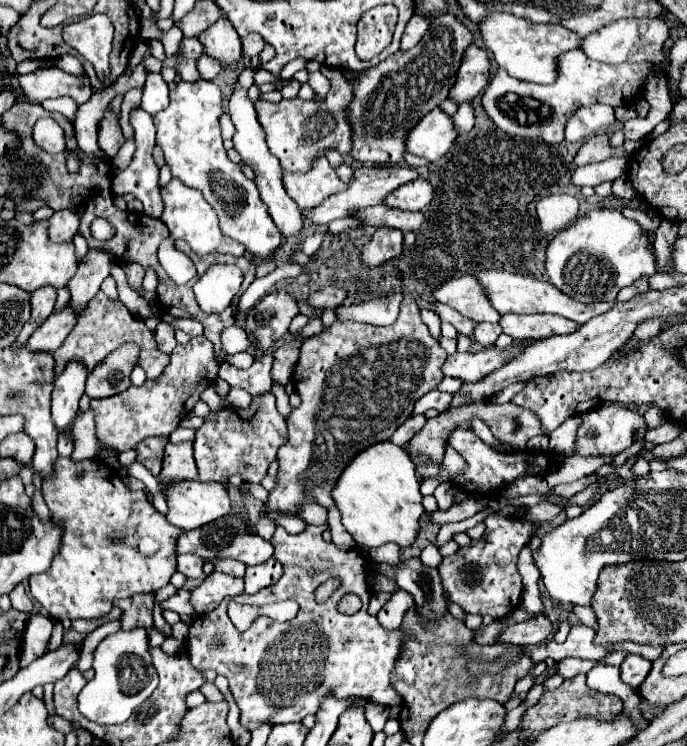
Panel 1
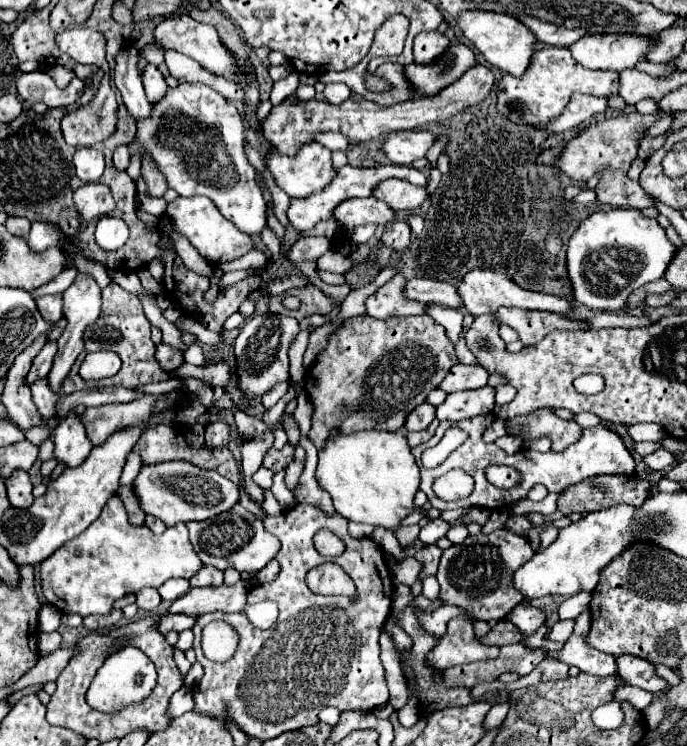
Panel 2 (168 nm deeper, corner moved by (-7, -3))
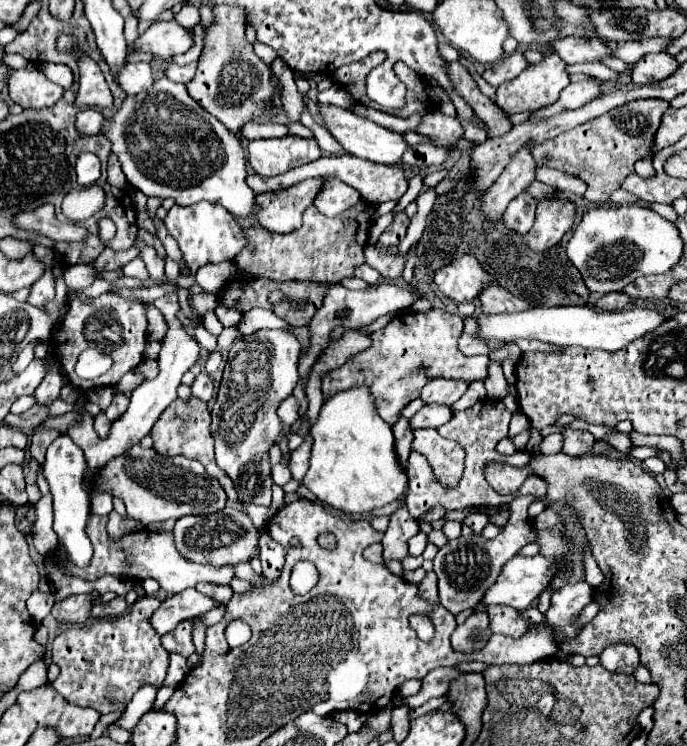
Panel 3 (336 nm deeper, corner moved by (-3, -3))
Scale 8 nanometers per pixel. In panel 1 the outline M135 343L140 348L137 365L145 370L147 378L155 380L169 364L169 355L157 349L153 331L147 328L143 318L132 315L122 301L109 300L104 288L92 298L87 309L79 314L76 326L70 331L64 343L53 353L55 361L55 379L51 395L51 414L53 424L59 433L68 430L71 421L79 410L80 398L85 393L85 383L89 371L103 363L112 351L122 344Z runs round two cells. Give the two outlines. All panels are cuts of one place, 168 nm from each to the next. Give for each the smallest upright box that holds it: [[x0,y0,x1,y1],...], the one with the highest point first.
[[53,288,169,380],[51,360,88,433]]

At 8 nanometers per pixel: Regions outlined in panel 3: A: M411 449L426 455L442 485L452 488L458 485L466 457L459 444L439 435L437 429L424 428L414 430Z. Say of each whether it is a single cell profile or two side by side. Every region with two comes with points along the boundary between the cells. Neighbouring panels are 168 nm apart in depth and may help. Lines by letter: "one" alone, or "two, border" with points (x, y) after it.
A: one

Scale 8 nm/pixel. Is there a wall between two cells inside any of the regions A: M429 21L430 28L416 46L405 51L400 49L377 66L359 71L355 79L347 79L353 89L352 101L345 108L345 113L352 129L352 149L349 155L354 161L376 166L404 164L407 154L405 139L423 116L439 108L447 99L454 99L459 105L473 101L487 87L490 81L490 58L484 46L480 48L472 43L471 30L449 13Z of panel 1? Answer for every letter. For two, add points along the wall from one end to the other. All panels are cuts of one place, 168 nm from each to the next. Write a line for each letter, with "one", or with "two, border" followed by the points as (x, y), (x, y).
A: two, border (472, 44), (463, 52), (455, 75), (455, 81), (448, 92), (449, 98)

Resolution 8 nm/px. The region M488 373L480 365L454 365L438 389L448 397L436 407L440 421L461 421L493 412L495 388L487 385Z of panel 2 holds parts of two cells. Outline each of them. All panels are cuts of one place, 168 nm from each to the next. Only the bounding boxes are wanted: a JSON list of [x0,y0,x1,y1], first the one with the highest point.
[[438,363,488,395],[435,385,495,421]]

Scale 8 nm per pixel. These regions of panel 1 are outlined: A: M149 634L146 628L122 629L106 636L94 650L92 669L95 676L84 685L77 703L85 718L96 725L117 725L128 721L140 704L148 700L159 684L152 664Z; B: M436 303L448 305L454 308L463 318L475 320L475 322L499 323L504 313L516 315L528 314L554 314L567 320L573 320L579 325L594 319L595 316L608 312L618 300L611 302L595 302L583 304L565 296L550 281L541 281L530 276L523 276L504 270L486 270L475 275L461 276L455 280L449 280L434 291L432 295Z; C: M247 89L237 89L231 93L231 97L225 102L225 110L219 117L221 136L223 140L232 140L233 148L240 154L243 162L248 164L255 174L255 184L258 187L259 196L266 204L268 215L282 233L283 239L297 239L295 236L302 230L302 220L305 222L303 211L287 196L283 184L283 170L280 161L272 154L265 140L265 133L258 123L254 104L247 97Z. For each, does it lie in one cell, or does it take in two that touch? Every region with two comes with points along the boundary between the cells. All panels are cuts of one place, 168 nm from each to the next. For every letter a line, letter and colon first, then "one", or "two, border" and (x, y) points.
A: one
B: two, border (475, 274), (488, 301), (500, 315)
C: two, border (225, 110), (228, 112), (234, 126), (234, 133), (231, 139)

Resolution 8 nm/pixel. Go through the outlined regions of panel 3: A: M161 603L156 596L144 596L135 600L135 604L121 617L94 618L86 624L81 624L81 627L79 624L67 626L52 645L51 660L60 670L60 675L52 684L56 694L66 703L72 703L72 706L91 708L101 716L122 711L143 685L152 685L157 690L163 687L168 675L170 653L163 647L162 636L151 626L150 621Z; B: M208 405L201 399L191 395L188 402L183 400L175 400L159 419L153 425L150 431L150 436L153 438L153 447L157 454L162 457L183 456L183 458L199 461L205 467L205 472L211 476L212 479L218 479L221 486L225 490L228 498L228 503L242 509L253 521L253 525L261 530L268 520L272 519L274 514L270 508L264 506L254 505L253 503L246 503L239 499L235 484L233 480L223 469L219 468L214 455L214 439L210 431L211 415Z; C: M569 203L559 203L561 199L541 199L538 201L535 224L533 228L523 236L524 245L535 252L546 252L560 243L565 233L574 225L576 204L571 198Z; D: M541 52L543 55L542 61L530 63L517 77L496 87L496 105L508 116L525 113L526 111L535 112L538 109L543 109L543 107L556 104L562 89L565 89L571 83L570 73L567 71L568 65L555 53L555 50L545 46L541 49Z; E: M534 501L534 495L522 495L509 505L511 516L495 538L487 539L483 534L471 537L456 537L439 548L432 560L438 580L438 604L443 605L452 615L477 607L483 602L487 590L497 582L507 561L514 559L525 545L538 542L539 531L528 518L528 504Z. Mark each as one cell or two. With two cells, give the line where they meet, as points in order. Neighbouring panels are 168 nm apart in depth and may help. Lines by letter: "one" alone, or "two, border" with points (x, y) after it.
A: one
B: one
C: one
D: one
E: one

